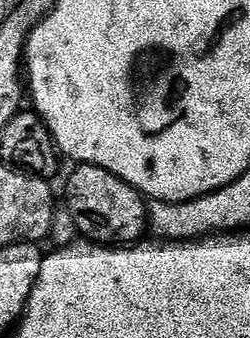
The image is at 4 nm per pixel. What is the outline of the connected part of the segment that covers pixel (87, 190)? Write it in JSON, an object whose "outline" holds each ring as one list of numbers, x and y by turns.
{"outline":[[77,165,66,184,66,202,75,226,89,241,116,246,135,243,147,225,147,207,143,195,120,177,94,165]]}

